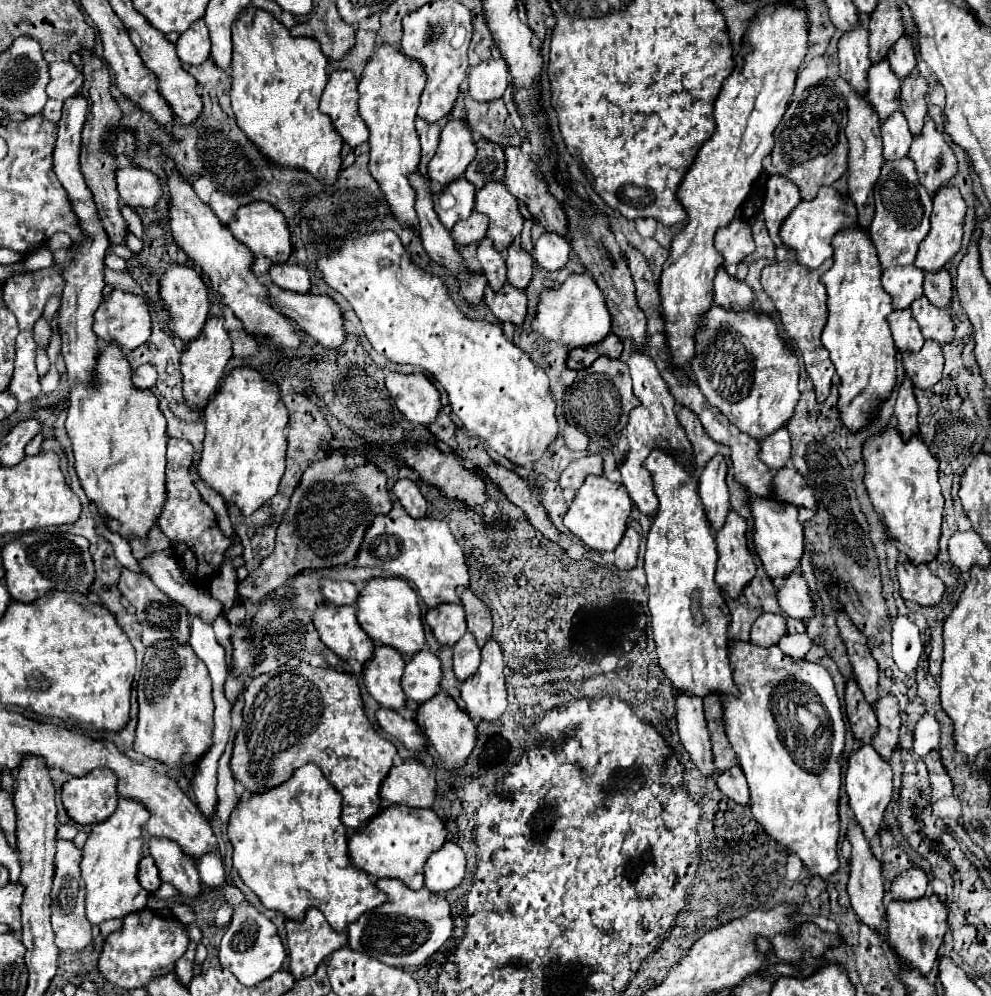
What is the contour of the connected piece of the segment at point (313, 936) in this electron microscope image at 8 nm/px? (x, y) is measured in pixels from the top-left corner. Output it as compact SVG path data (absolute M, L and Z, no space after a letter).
M307 911L303 923L287 921L289 973L295 979L305 979L315 973L319 963L333 951L347 945L347 933L331 929L327 919L317 911Z

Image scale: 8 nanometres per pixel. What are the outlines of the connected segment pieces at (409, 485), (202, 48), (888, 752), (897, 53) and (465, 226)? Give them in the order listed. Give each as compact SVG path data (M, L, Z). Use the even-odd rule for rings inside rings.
M399 479L393 487L395 497L399 499L399 503L405 507L405 511L409 511L413 517L425 517L427 513L427 501L419 491L419 485L411 479Z
M205 21L193 23L189 31L185 31L177 41L177 57L185 65L201 65L209 59L211 53L211 41L209 41L209 29Z
M883 695L879 703L875 705L875 711L877 711L877 721L879 721L879 735L875 735L873 747L885 761L889 761L899 743L901 719L899 719L897 699L893 695Z
M903 35L899 39L899 43L895 43L895 47L891 49L891 55L887 55L887 61L891 65L891 71L899 79L905 79L907 75L911 75L911 71L917 65L917 59L915 59L913 43L911 43L911 39L907 35Z
M477 211L471 213L469 219L455 223L455 227L451 229L451 237L457 245L469 245L469 243L477 243L485 237L487 233L487 225L489 219Z

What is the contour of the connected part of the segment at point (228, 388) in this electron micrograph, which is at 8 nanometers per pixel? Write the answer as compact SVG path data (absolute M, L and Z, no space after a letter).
M235 367L205 407L207 435L197 467L199 477L219 491L227 503L235 503L243 515L251 515L275 495L283 477L287 421L279 385L263 379L251 367Z

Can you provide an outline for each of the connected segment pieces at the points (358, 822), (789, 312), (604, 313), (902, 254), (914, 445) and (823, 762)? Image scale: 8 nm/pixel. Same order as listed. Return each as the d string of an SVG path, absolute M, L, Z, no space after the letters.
M299 663L295 667L277 667L271 673L255 677L243 691L243 727L237 731L235 747L231 755L231 771L233 777L249 791L249 793L265 793L273 787L285 783L295 769L305 763L315 763L327 781L341 793L343 797L343 813L341 821L349 829L363 827L373 815L379 813L381 797L379 787L387 777L393 757L397 753L395 745L383 739L367 721L363 701L359 695L357 679L349 673L337 673L331 667L311 667L307 663Z
M789 249L787 257L781 263L771 263L761 273L761 285L763 285L765 293L773 299L785 331L789 333L789 337L793 337L793 341L797 343L797 347L803 355L805 369L815 385L819 403L823 403L829 397L831 377L835 375L835 367L829 361L829 353L821 345L821 331L827 321L827 291L825 291L825 285L821 283L821 275L829 267L831 267L831 261L823 263L823 267L819 267L819 269L807 269L797 263L795 251Z
M571 275L559 289L541 293L541 303L533 319L533 329L549 341L569 345L569 349L589 347L609 335L611 315L605 305L605 297L591 275Z
M909 157L891 161L883 165L881 177L875 185L875 217L871 223L871 241L877 249L877 257L883 269L895 265L911 265L915 261L919 243L929 233L929 215L931 215L931 195L917 181L915 165Z
M905 377L895 403L897 429L889 427L885 433L871 437L863 447L863 457L867 467L865 485L877 515L883 517L889 541L903 555L907 555L913 565L923 565L931 563L939 555L943 495L937 481L937 459L917 437L917 411L919 409L913 395L913 383Z
M733 641L729 659L739 697L721 697L725 731L741 767L717 777L717 787L737 805L749 805L771 843L795 853L811 875L827 879L839 869L839 787L845 723L833 679L825 667L795 661L775 647Z

